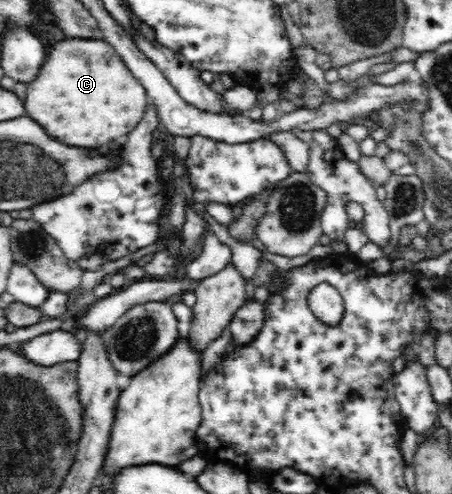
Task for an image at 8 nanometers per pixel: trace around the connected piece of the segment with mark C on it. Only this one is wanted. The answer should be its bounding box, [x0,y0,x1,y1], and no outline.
[24,38,149,148]

